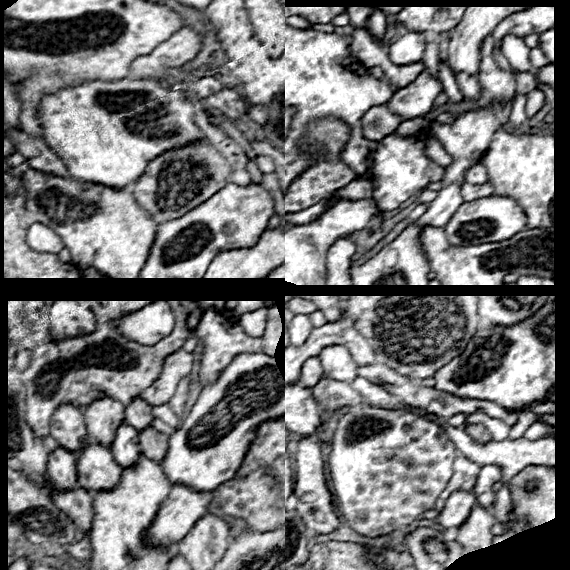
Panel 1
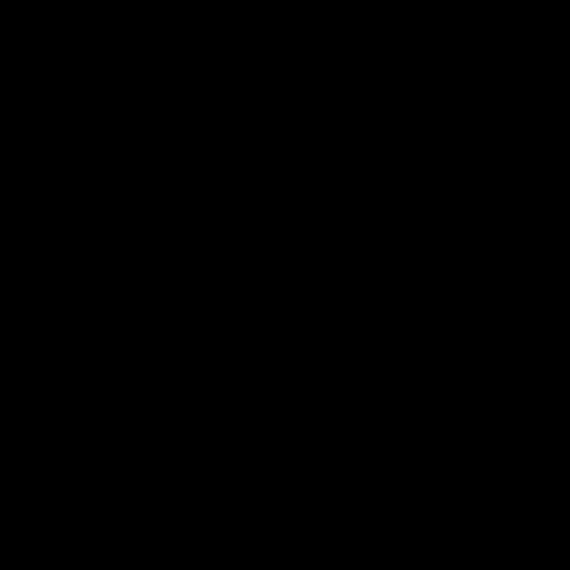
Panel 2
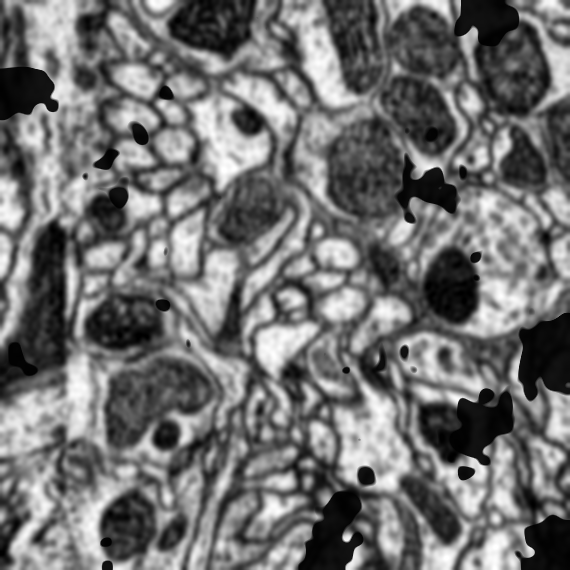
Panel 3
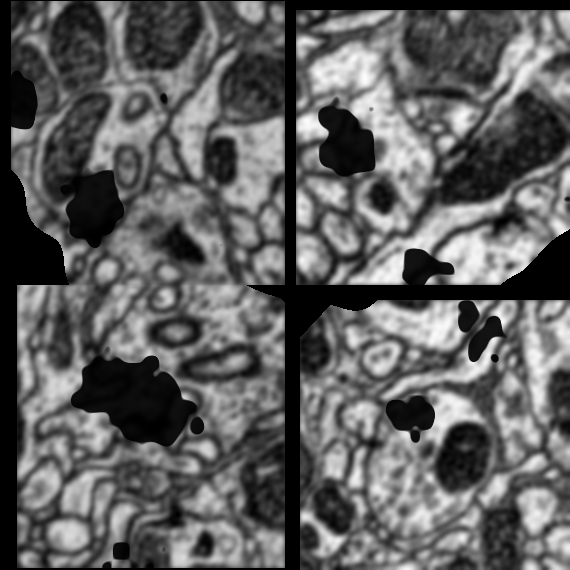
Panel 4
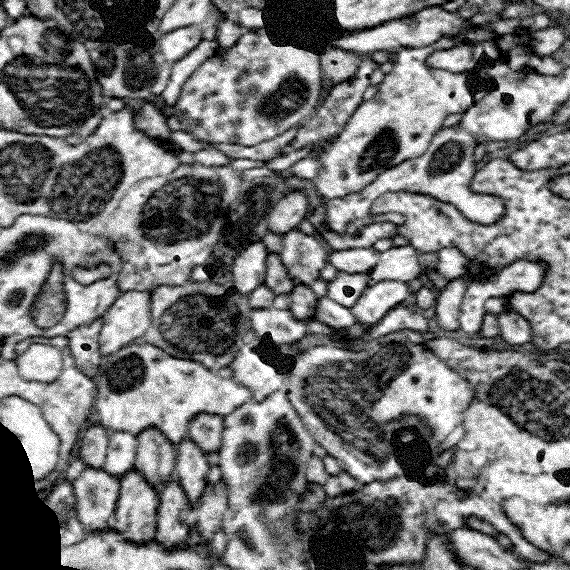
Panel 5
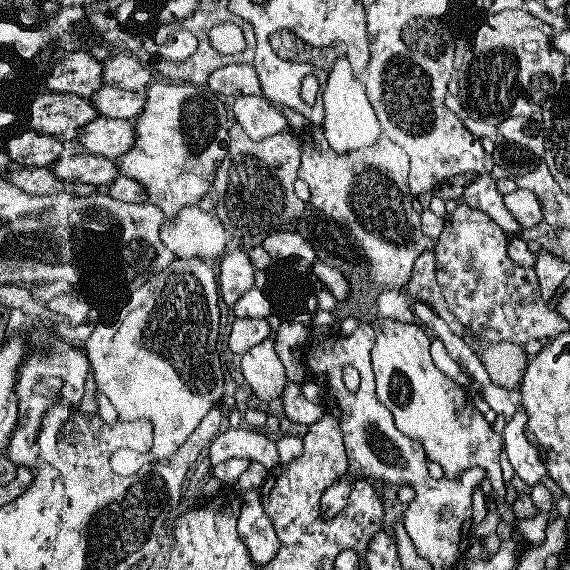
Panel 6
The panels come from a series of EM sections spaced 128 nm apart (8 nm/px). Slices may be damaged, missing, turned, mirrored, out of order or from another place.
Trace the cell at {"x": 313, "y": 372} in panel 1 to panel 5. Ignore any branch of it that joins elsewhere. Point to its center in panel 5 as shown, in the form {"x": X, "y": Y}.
{"x": 277, "y": 278}

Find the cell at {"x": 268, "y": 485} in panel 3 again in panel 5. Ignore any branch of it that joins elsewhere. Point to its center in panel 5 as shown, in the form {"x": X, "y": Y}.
{"x": 512, "y": 327}

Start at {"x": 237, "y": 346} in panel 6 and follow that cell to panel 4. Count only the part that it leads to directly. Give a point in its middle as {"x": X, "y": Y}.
{"x": 56, "y": 562}

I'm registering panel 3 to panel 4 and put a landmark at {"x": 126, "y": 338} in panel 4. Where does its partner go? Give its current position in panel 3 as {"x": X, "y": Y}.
{"x": 362, "y": 527}

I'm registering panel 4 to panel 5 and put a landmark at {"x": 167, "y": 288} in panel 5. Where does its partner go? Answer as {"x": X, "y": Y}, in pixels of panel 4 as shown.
{"x": 207, "y": 80}

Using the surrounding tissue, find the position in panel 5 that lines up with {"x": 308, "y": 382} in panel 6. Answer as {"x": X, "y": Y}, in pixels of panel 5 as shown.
{"x": 379, "y": 252}

